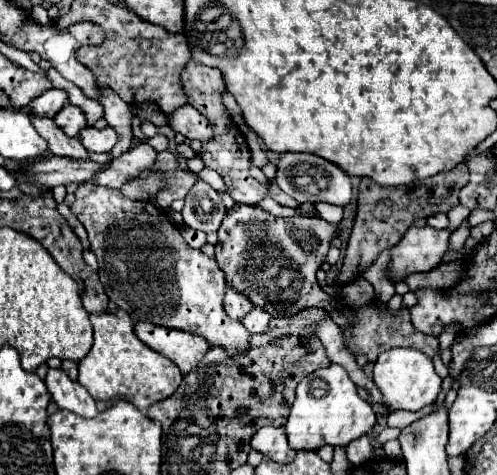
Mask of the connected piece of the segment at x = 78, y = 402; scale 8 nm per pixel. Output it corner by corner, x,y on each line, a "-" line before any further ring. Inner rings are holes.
50,369
46,375
46,387
52,397
52,401
66,411
72,411
80,417
96,417
96,401
92,395
76,381
72,381
62,369

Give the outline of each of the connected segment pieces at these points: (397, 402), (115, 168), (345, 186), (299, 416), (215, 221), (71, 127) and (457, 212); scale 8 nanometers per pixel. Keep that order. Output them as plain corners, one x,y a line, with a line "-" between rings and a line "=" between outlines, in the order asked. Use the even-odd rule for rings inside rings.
396,347
390,351
384,351
376,363
374,363
374,383
380,389
384,397
384,405
388,411
420,411
426,405
432,405
440,393
442,379
436,375
432,359
426,357
418,349
406,349
=
138,143
132,151
112,159
94,179
92,183
104,185
110,189
120,189
128,177
136,177
140,171
152,167
156,161
156,151
148,143
=
282,153
274,181
284,193
294,197
298,203
326,201
326,203
332,203
332,205
346,207
352,201
352,179
340,167
336,167
334,163
330,163
322,157
316,157
316,155
=
332,363
304,377
296,387
296,401
292,405
286,435
294,451
318,451
324,445
346,447
350,441
368,435
376,425
376,413
368,401
358,395
356,385
350,381
342,365
=
198,181
186,195
186,203
182,209
184,225
204,233
212,233
218,231
224,215
226,215
226,207
218,191
212,189
208,183
=
64,105
64,109
60,109
60,113
56,113
54,121
56,121
56,125
60,125
60,129
64,129
64,133
68,133
68,137
78,137
80,129
86,127
86,117
84,117
82,109
74,107
74,105
=
462,205
452,207
452,209
448,211
448,217
450,217
450,225
448,225
448,229
450,229
450,233
454,233
454,231
462,225
462,221
468,217
468,209
464,209

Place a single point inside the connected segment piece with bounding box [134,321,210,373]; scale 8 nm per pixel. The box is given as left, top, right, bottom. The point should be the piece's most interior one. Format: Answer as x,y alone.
186,349

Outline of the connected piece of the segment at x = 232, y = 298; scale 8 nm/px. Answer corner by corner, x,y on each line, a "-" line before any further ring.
226,289
226,297
224,297
224,309
228,313
228,317
242,321
244,313
248,313
252,309
252,303
248,301
248,297
244,297
242,293
234,291
234,289

